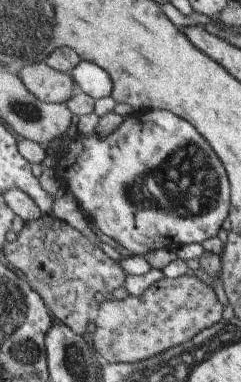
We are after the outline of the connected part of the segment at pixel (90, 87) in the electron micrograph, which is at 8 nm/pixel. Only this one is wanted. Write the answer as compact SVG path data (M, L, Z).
M82 60L71 74L76 81L78 90L85 92L96 100L113 93L114 85L111 75L105 73L105 69L101 69L95 63Z

